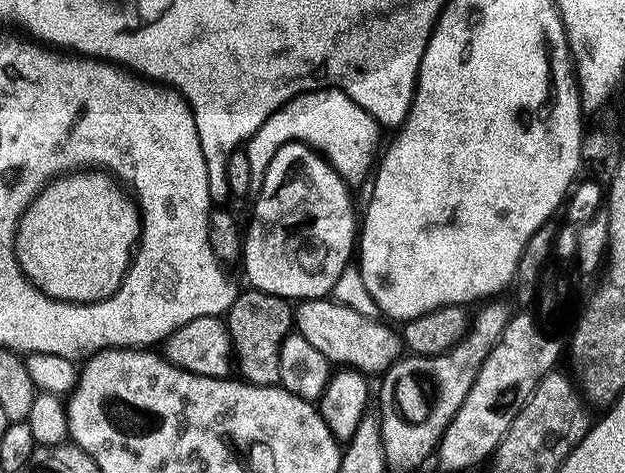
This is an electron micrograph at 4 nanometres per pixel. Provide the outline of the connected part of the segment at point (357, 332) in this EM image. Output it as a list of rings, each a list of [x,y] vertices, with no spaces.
[[[335,299],[301,301],[294,310],[295,332],[317,351],[322,351],[333,366],[355,369],[365,375],[383,375],[401,360],[405,352],[401,334],[397,330],[395,333],[391,324],[366,319],[366,315],[342,307]]]

